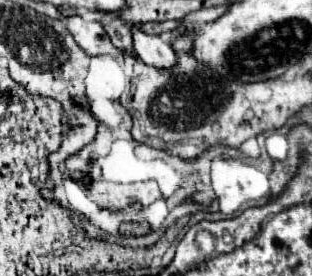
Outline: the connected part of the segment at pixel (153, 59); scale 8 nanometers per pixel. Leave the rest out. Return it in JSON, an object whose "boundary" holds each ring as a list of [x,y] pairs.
{"boundary":[[[131,26],[131,32],[133,32],[133,42],[135,42],[135,54],[147,66],[153,66],[157,70],[169,70],[177,64],[175,50],[171,48],[167,38],[145,34],[135,26]]]}

